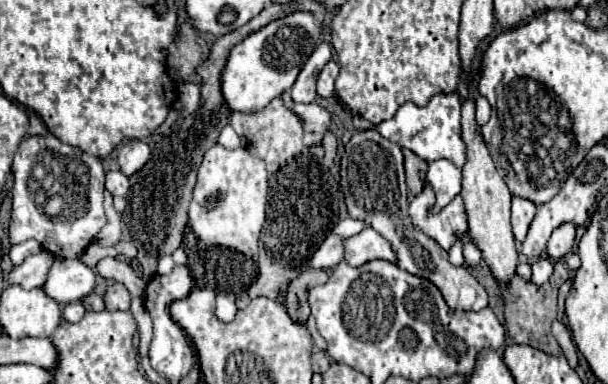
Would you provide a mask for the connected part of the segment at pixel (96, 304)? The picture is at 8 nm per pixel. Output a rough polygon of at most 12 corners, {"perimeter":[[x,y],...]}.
{"perimeter":[[89,293],[83,299],[87,311],[103,311],[103,297]]}

